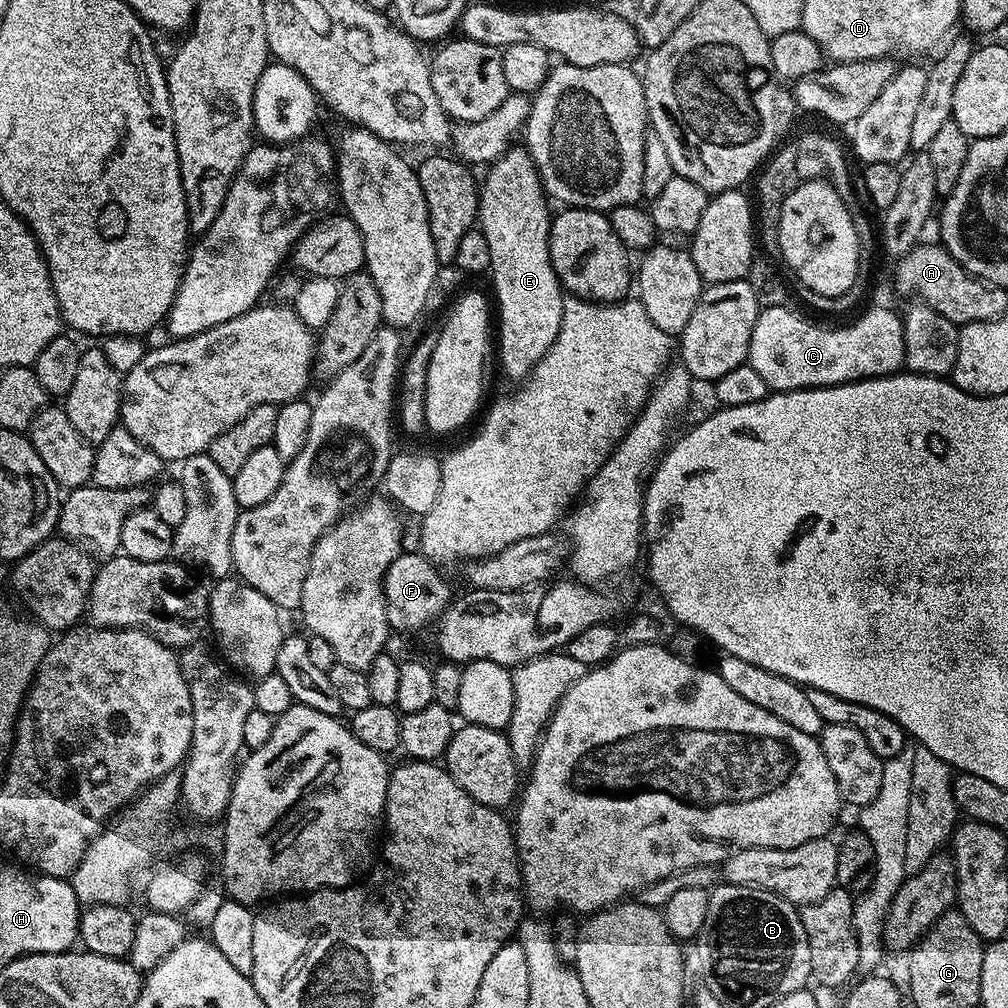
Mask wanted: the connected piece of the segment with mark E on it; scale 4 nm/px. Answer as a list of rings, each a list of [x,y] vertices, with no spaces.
[[[527,147],[509,148],[487,172],[488,177],[482,180],[479,189],[478,224],[490,246],[490,277],[496,291],[494,308],[498,313],[498,336],[500,332],[500,368],[510,379],[520,382],[531,374],[532,367],[546,350],[550,350],[554,338],[558,338],[566,293],[550,262],[550,200]]]

